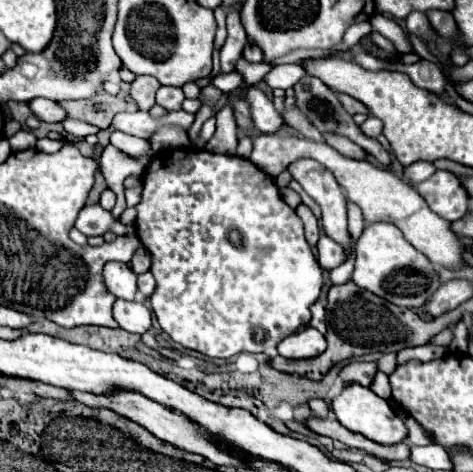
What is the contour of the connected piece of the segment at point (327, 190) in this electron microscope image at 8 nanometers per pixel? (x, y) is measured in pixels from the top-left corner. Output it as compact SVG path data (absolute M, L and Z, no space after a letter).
M298 160L294 164L288 166L288 172L292 174L292 178L304 188L304 192L314 198L314 202L322 208L322 228L324 228L324 234L330 236L332 240L338 240L338 244L344 248L346 252L346 258L350 256L352 252L352 238L348 234L348 220L346 220L346 196L344 196L344 190L338 186L336 178L322 166L318 164L316 160Z

